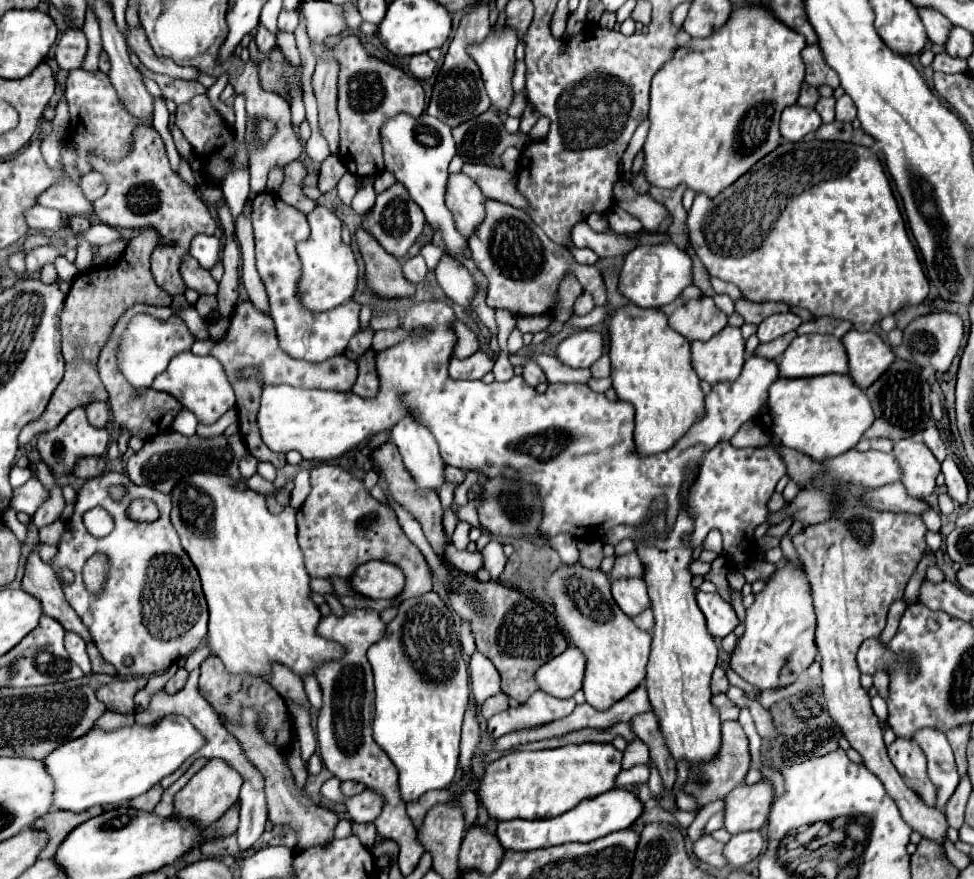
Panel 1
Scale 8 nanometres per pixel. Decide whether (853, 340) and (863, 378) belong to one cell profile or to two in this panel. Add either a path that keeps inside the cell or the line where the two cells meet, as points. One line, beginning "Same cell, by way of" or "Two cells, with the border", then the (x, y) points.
Same cell, by way of (854, 359)

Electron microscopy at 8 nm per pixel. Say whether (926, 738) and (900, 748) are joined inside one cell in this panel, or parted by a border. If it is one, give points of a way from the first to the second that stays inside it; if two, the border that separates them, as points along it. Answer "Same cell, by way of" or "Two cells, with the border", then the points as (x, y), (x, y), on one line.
Two cells, with the border (913, 739), (926, 755), (927, 773), (937, 788), (935, 807)

